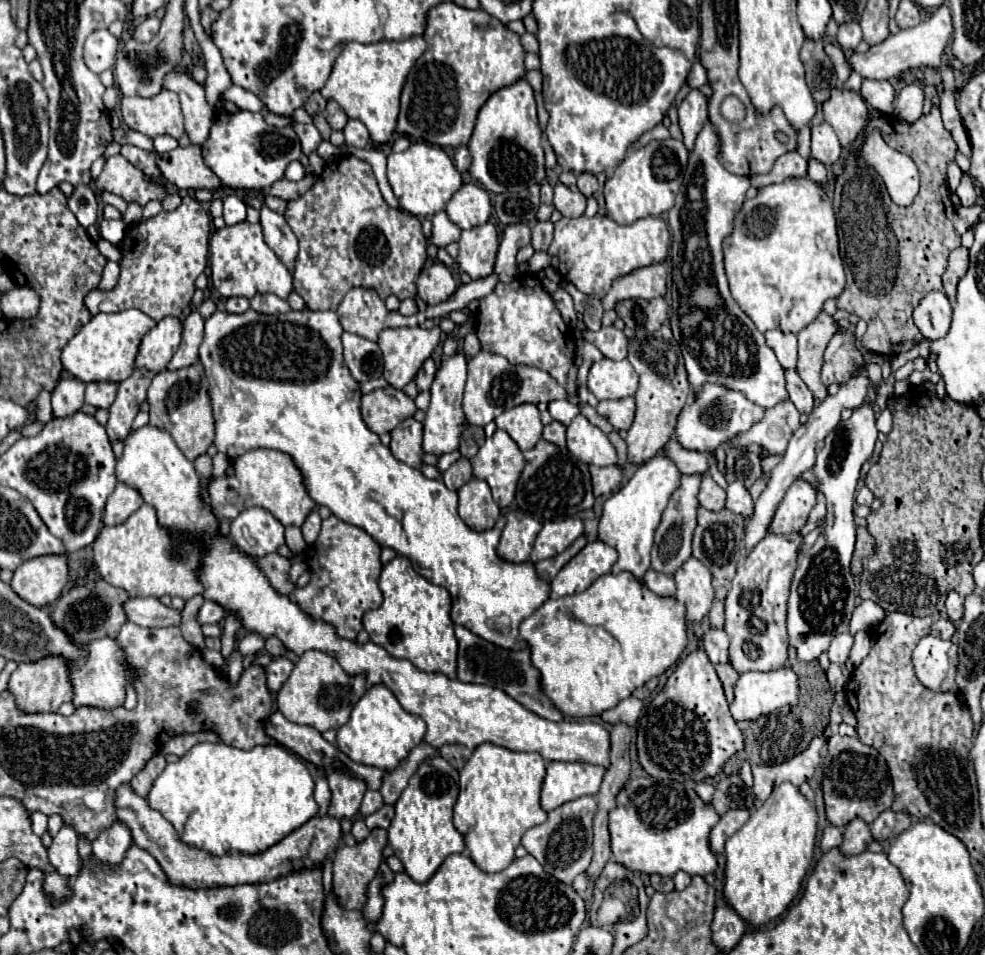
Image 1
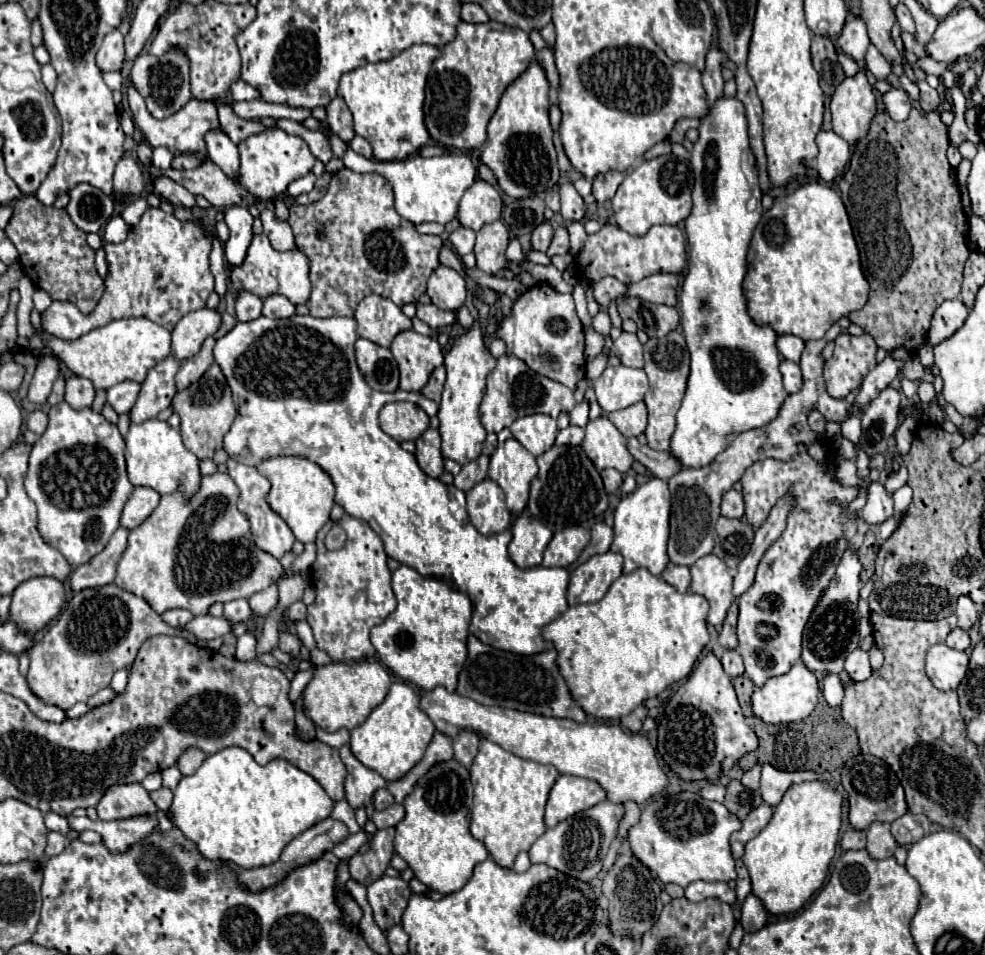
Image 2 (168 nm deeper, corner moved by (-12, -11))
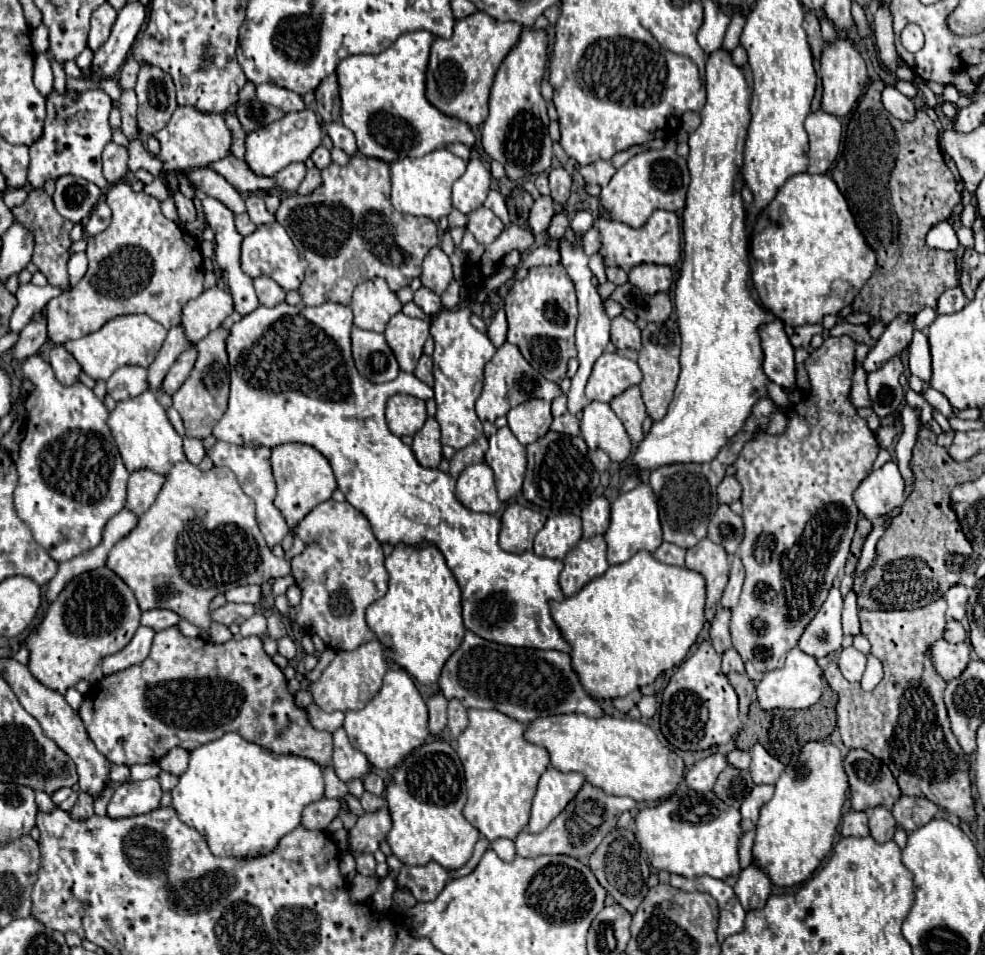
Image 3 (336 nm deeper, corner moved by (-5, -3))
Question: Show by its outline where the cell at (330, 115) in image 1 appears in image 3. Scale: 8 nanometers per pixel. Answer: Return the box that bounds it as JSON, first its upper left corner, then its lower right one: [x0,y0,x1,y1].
[315,73,341,123]

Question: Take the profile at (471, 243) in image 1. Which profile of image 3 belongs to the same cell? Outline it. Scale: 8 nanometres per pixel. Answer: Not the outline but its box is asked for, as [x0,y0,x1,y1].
[467,207,503,245]

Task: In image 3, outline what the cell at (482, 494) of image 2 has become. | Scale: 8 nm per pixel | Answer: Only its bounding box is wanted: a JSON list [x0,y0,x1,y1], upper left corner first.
[457,463,501,513]

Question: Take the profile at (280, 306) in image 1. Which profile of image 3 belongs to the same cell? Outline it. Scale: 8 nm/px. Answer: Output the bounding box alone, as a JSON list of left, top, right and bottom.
[253,277,285,307]

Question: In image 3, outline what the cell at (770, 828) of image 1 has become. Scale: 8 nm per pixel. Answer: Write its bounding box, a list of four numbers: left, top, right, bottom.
[753,743,847,885]

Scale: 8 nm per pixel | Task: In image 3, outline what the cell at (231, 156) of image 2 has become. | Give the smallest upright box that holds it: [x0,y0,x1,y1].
[209,153,275,193]

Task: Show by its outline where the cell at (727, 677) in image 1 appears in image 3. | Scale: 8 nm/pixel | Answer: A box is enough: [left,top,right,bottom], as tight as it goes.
[727,673,755,717]

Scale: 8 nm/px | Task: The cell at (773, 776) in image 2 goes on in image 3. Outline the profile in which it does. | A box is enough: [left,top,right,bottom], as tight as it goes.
[749,743,785,785]

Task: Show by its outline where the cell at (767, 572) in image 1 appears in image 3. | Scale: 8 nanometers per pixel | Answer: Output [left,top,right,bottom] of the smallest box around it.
[731,335,879,683]

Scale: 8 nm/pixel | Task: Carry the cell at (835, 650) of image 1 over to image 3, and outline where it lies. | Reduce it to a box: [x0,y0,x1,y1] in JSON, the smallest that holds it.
[839,647,867,681]

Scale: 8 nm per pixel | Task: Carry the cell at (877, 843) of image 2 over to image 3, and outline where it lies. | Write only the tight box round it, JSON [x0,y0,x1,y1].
[869,807,895,843]

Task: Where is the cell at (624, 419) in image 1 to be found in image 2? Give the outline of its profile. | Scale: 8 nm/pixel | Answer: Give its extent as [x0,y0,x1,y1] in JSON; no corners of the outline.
[608,401,646,437]

